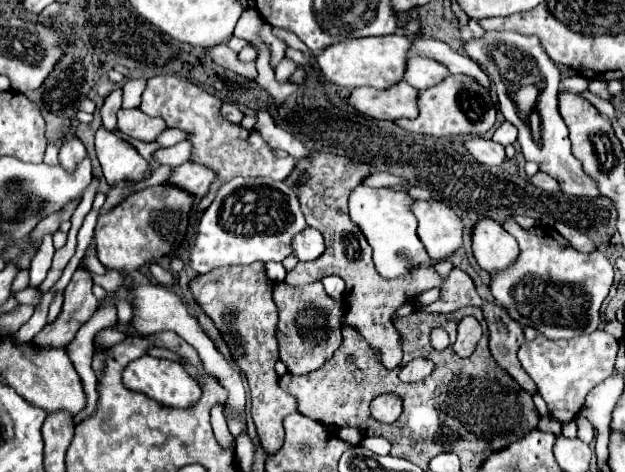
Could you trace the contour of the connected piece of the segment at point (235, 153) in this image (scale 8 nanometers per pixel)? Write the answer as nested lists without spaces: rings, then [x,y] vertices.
[[[154,76],[148,80],[148,86],[142,94],[142,104],[140,110],[148,116],[158,116],[162,118],[168,128],[180,128],[184,130],[190,138],[190,142],[194,144],[194,156],[192,162],[200,162],[200,164],[208,164],[208,168],[216,168],[216,184],[212,184],[208,196],[204,196],[198,204],[198,210],[206,210],[218,188],[226,182],[230,182],[230,178],[236,176],[268,176],[274,180],[286,180],[290,176],[290,172],[294,170],[294,166],[298,164],[296,158],[276,158],[272,148],[262,140],[262,136],[254,130],[244,130],[238,124],[232,124],[228,120],[224,120],[220,116],[220,106],[222,100],[208,94],[206,90],[202,90],[200,86],[178,78],[178,76]]]

